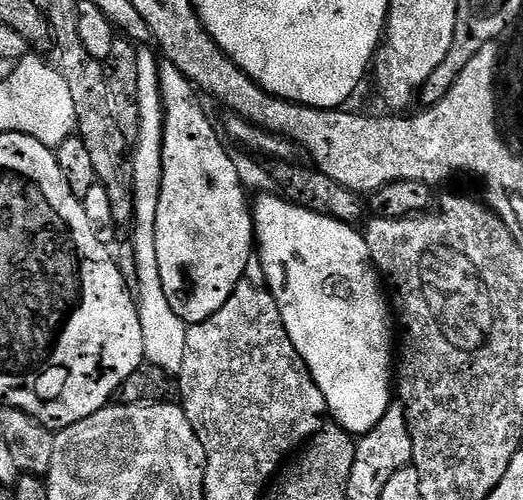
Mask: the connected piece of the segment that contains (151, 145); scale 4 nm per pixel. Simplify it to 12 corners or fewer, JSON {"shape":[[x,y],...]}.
{"shape":[[159,56],[136,61],[134,252],[113,252],[136,297],[145,362],[178,376],[187,323],[156,265],[164,113]]}

